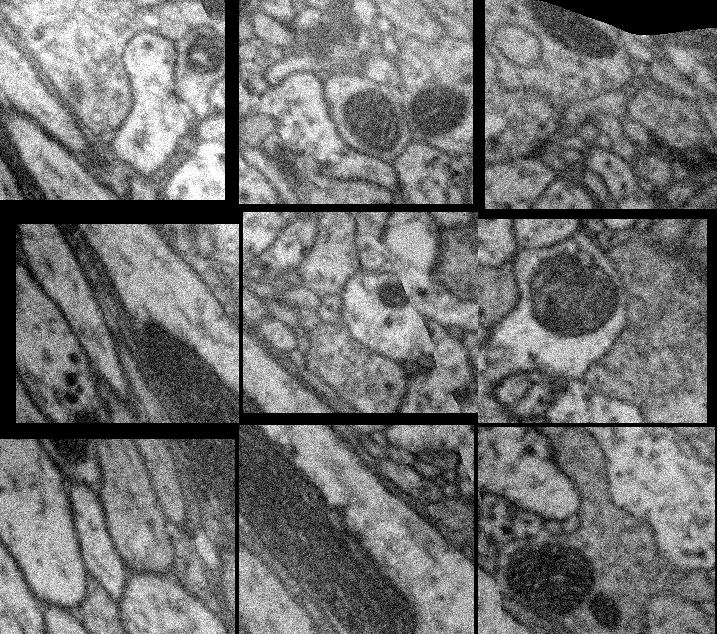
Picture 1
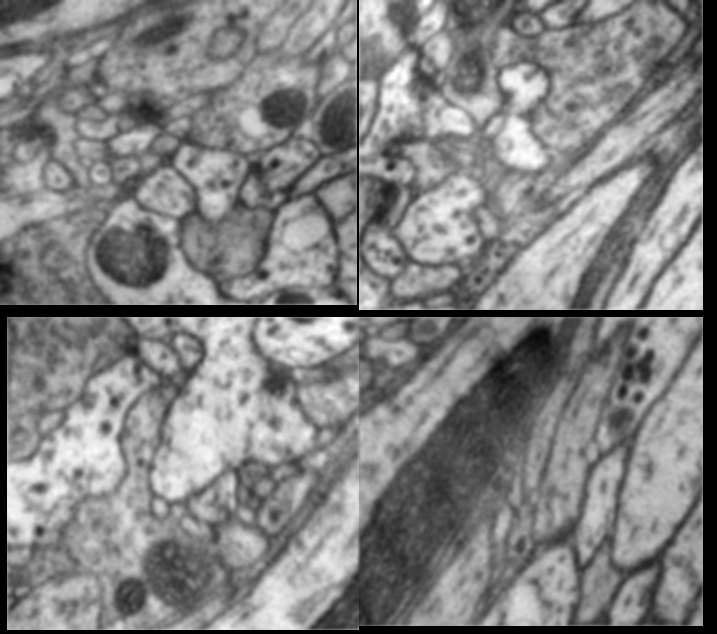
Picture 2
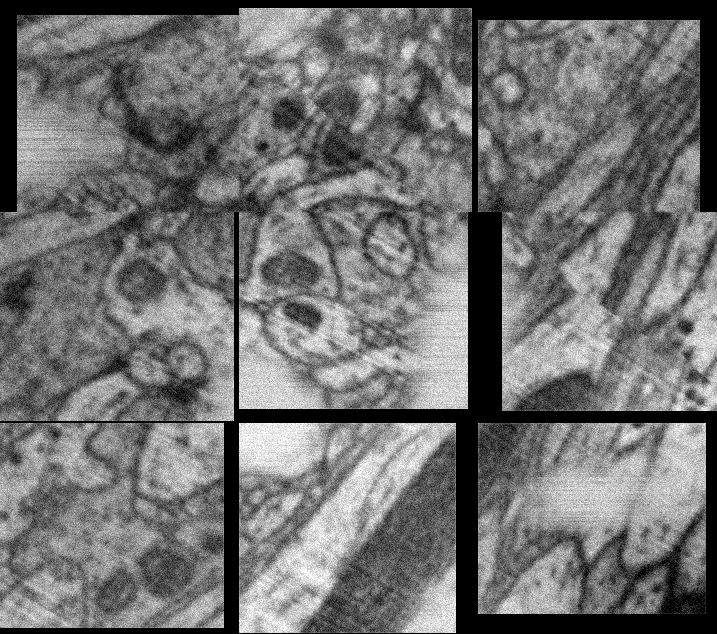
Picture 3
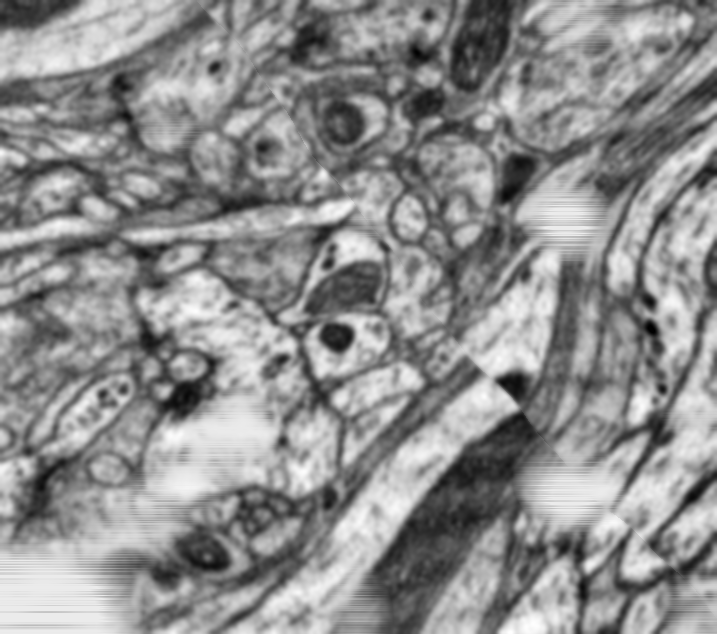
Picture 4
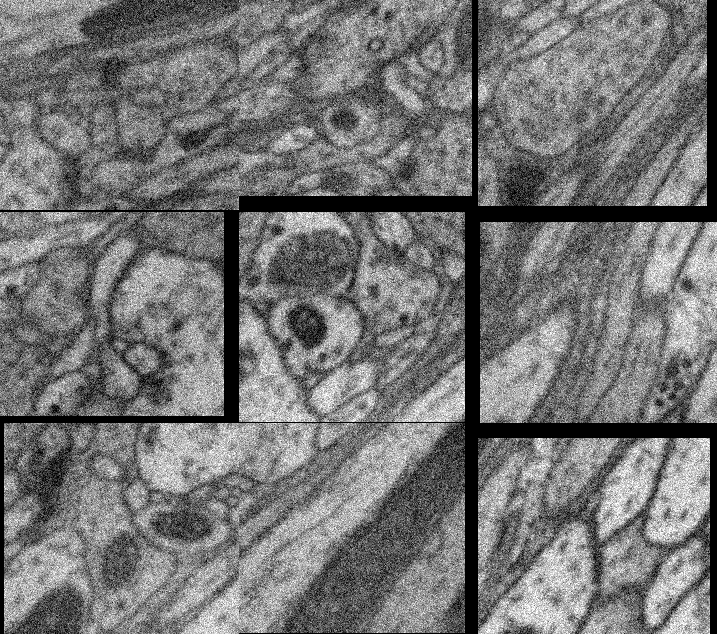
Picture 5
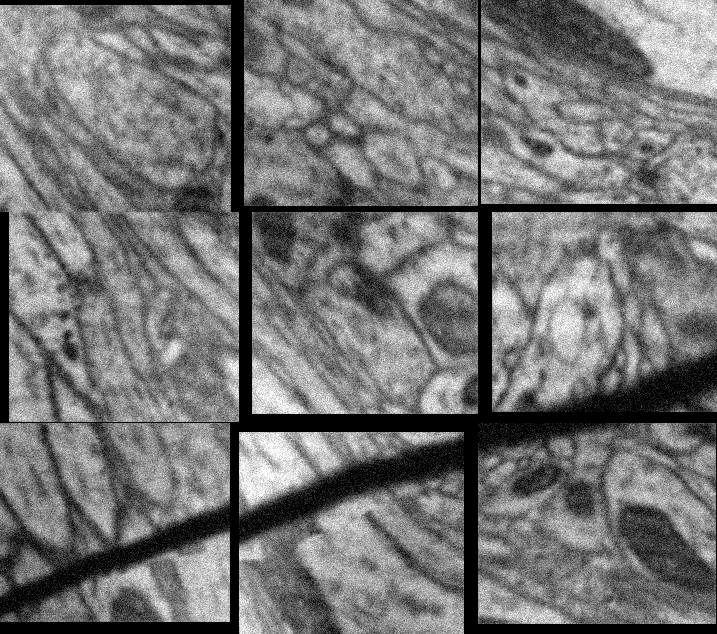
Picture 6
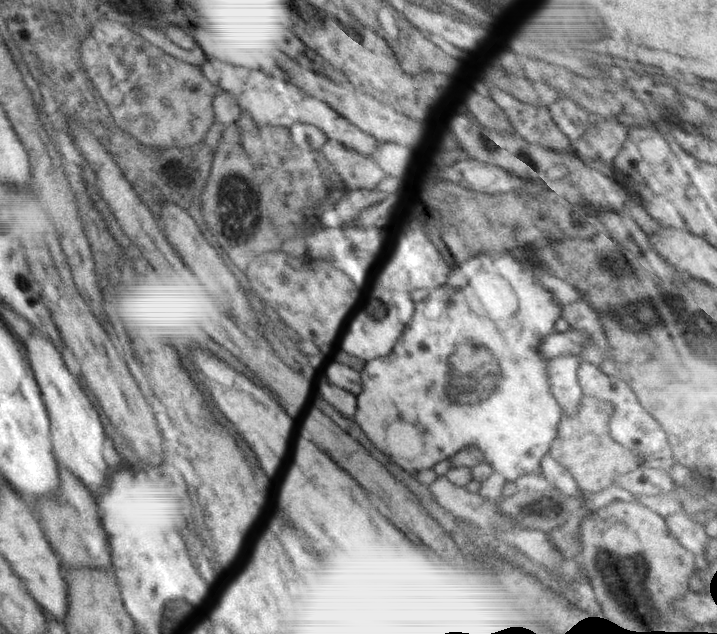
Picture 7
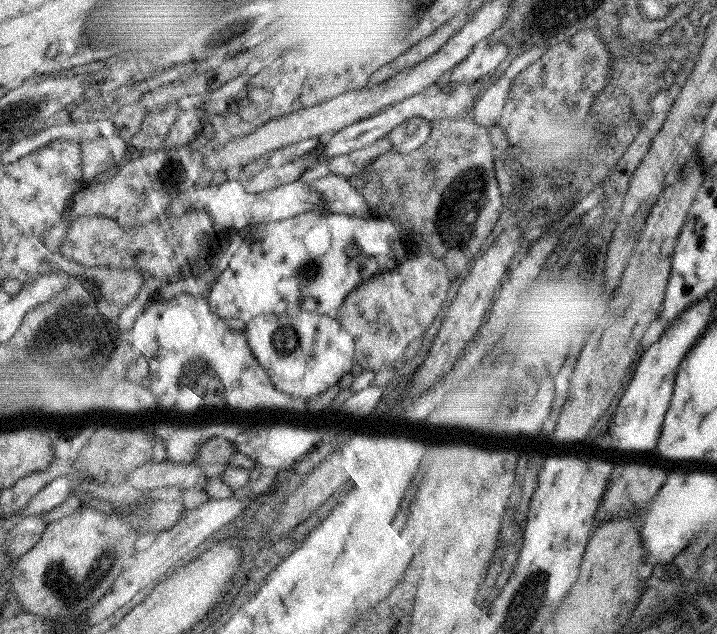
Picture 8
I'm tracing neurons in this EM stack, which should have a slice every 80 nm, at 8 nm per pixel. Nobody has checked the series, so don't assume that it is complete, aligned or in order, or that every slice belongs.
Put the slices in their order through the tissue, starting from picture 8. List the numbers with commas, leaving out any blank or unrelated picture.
8, 7, 6, 5, 4, 3, 2, 1

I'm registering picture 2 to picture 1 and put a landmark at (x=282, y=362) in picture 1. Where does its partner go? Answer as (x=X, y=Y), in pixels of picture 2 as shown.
(x=413, y=373)

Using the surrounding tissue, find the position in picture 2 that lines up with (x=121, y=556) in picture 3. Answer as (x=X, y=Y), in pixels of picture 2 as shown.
(x=136, y=555)

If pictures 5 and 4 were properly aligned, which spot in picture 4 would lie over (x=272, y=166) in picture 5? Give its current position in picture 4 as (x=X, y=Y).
(x=311, y=217)

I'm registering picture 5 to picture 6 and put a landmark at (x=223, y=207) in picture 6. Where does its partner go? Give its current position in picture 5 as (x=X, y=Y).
(x=498, y=184)

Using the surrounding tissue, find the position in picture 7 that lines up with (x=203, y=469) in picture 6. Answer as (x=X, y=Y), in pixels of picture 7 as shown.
(x=195, y=447)

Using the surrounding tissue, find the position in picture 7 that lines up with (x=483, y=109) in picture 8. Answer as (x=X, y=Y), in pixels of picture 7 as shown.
(x=230, y=106)

